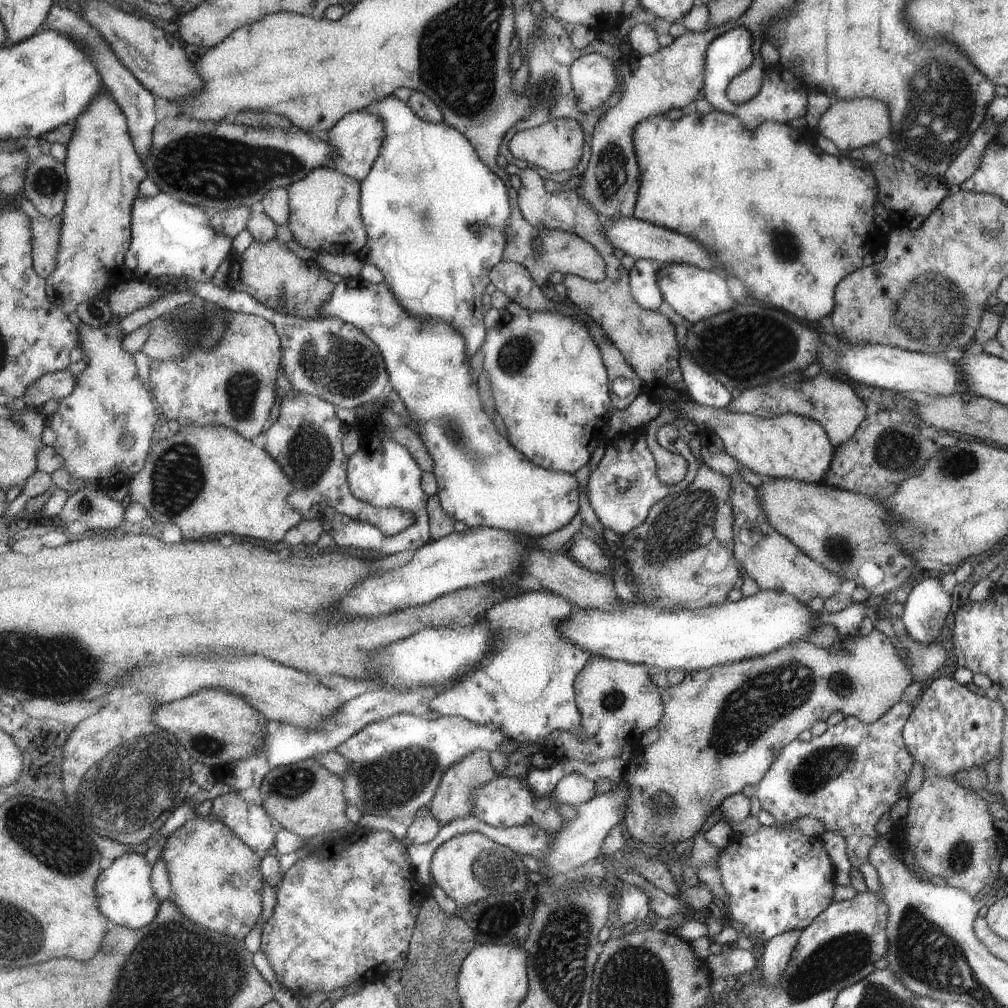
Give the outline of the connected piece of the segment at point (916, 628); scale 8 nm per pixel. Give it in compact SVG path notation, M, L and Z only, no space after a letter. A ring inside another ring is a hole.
M925 578L912 587L903 606L899 625L911 639L929 645L941 637L951 594L941 590L937 578Z

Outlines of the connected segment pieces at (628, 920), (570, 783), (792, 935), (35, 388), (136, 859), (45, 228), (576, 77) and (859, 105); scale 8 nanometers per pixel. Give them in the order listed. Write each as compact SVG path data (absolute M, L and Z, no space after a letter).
M620 885L620 905L618 906L618 920L628 928L633 928L649 912L648 896L633 885Z
M578 772L564 774L549 793L550 801L578 805L597 795L595 784Z
M797 929L787 931L775 935L764 944L763 954L761 954L761 970L764 982L769 987L775 987L778 983L800 932Z
M69 369L46 374L36 380L22 400L29 408L40 410L51 398L62 401L68 397L75 390L77 379Z
M130 852L122 854L99 875L97 890L100 909L107 915L112 926L121 925L132 929L140 929L157 918L162 901L157 898L151 882L153 864L143 853Z
M29 199L20 202L20 208L29 216L32 222L32 243L34 248L34 267L47 280L57 268L60 236L64 216L49 218L43 216Z
M601 53L578 56L570 64L570 80L576 104L582 113L593 111L597 104L601 104L601 94L613 92L617 86L611 61Z
M871 98L831 100L829 108L819 118L816 130L819 130L821 136L829 138L839 150L852 151L853 148L872 145L873 142L877 142L880 138L887 138L890 134L887 106Z

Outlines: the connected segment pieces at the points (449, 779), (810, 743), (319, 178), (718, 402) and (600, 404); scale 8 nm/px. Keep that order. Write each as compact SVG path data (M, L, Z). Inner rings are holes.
M481 749L468 752L443 771L442 778L438 782L437 790L430 800L429 814L439 820L441 824L445 824L445 822L449 822L455 818L469 816L468 812L472 809L468 799L471 790L488 783L489 780L494 778L494 775L493 768L489 763L488 752Z
M899 701L874 723L862 724L857 718L846 716L819 736L786 744L756 785L755 796L761 809L781 825L799 817L821 821L825 831L839 833L846 840L845 854L851 866L867 862L867 855L879 838L873 826L897 802L899 788L913 762L902 739L902 728L911 710L912 706Z
M317 167L302 176L286 188L289 197L289 218L285 225L290 228L292 238L303 248L309 248L316 253L335 252L357 255L366 244L366 227L362 223L361 213L361 182L348 177L338 170L327 167Z
M679 340L679 368L684 380L689 398L698 405L713 410L727 407L734 399L732 389L720 383L712 374L709 374Z
M521 307L515 314L503 313L497 323L486 330L479 349L483 354L482 368L487 373L490 382L494 408L506 426L506 432L509 434L508 440L511 445L515 444L514 447L522 452L527 460L531 460L533 464L550 471L574 473L581 466L587 465L591 450L596 447L591 446L591 442L597 440L597 428L601 427L599 420L605 416L605 412L609 412L613 408L612 402L609 402L609 382L607 382L607 376L605 376L606 366L603 362L603 356L598 345L595 344L595 340L592 339L588 328L581 322L573 320L573 317L565 313L561 314L559 311L530 311Z

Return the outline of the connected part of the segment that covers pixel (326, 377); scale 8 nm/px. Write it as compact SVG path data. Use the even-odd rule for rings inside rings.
M211 281L196 282L193 292L210 305L269 321L282 340L282 363L286 379L295 391L312 394L329 401L337 408L357 408L363 403L373 403L388 389L389 378L382 353L378 346L357 326L337 317L296 317L266 308L248 293L224 286L219 288Z

